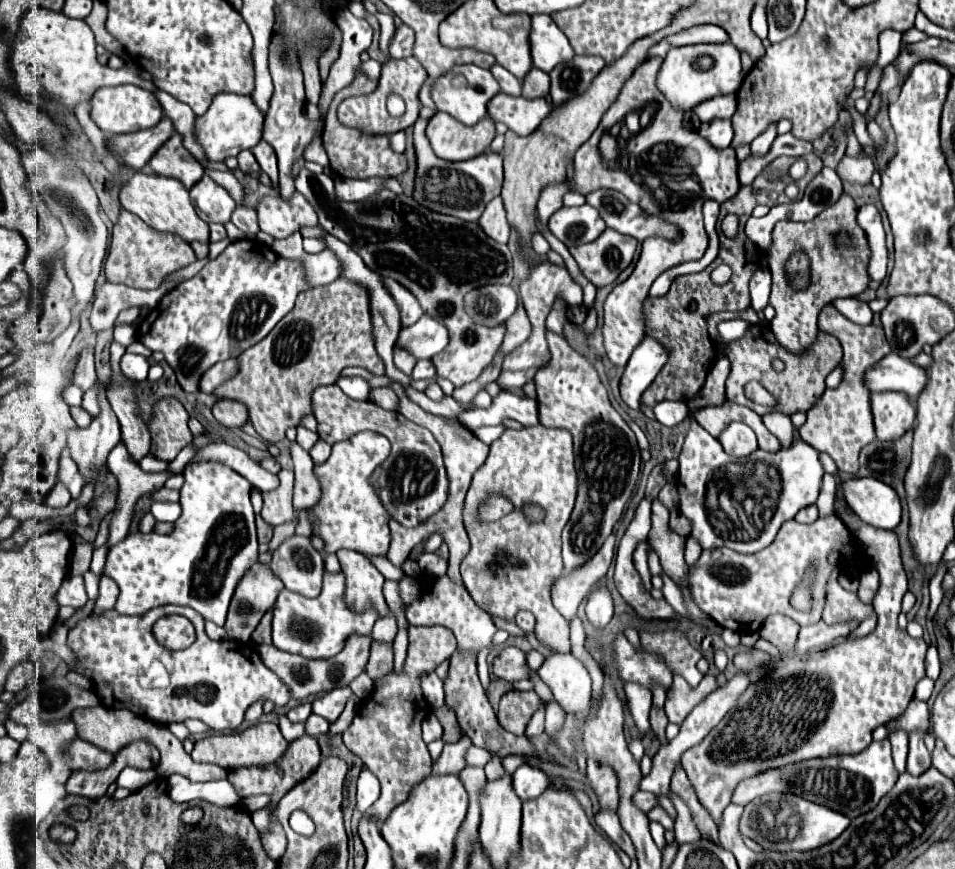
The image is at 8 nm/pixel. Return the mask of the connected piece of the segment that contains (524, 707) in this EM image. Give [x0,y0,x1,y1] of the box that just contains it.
[498,689,546,735]

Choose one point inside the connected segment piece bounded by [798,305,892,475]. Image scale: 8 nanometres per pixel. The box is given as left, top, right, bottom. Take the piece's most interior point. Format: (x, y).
(840, 423)

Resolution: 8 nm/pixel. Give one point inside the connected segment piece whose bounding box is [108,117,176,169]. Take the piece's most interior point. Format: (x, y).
(136, 149)

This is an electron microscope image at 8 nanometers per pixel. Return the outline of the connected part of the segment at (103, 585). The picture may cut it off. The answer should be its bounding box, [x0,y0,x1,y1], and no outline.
[92,577,118,617]

